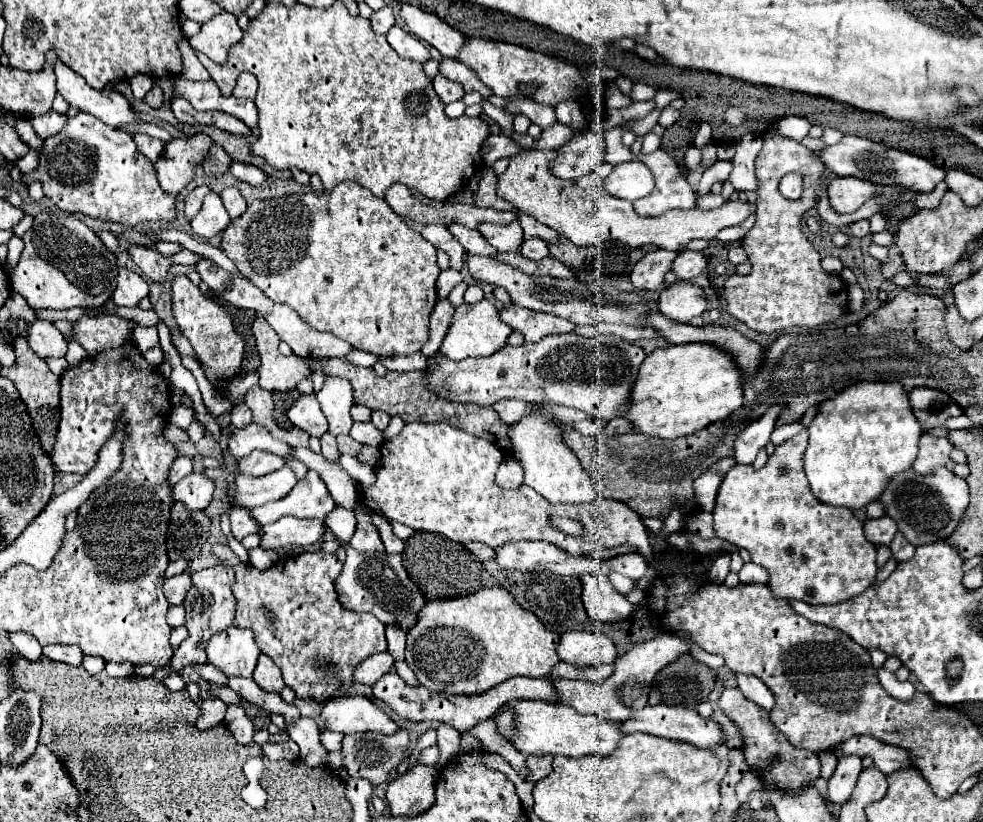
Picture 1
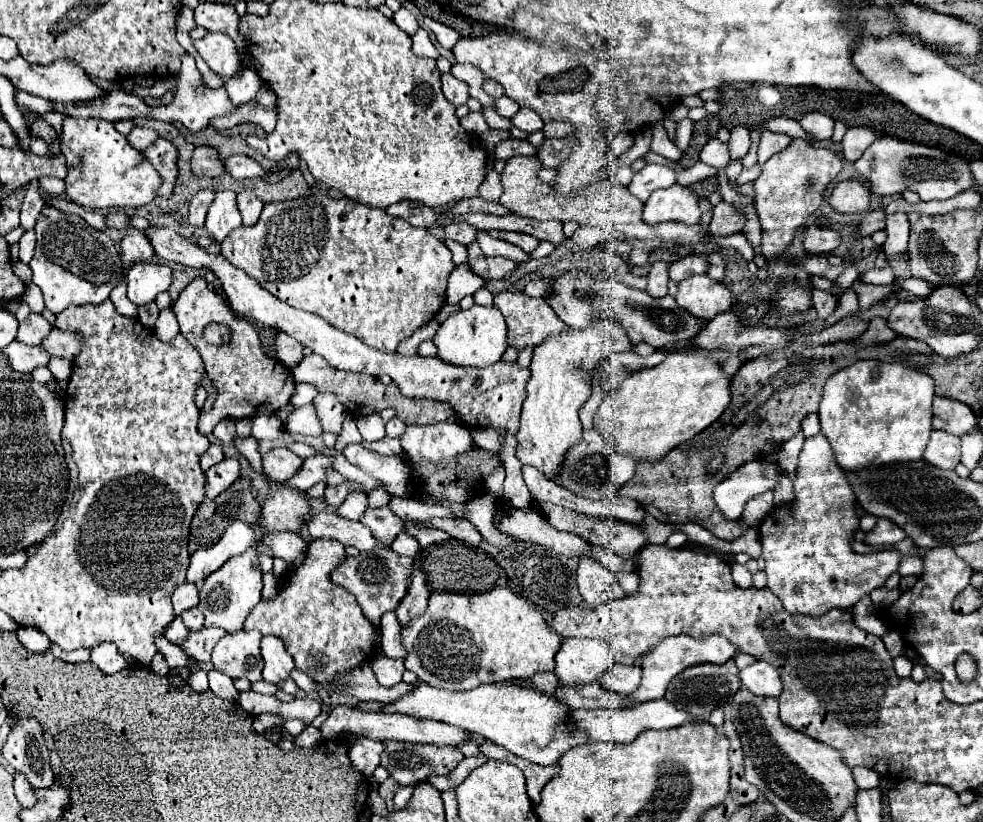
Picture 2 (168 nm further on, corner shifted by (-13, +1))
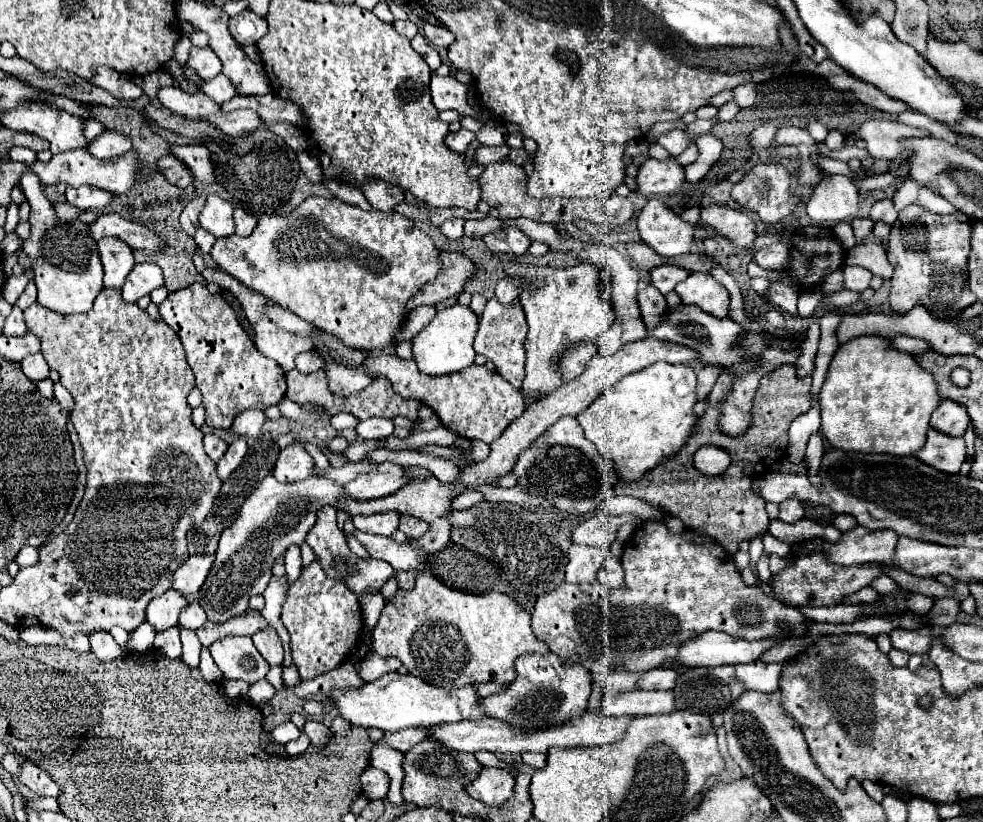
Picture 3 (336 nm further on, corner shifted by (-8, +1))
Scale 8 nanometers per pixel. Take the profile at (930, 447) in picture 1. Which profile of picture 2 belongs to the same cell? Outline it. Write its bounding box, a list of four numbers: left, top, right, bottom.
[923,430,961,470]

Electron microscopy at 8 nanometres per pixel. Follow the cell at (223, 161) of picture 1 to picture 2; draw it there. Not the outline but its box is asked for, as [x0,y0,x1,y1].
[191,146,225,178]

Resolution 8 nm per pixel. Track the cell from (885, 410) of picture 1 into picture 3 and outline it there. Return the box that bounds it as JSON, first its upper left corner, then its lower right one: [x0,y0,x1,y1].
[820,336,940,456]

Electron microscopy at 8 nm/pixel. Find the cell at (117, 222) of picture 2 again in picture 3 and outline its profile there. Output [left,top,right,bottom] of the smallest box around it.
[54,202,84,220]

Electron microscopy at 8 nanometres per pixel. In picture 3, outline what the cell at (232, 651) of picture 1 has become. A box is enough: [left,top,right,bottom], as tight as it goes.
[210,636,270,684]

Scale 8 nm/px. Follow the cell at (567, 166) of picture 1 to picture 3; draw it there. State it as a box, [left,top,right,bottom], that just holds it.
[508,148,534,166]

